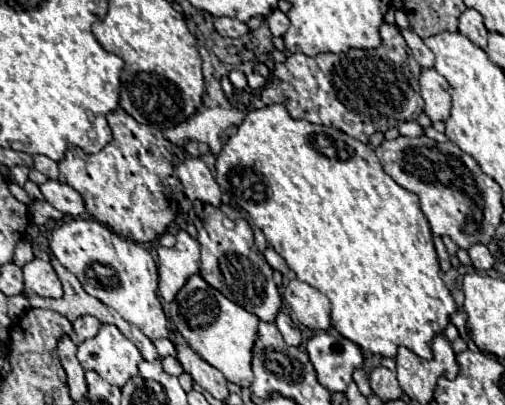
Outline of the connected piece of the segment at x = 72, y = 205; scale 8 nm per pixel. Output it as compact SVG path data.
M48 179L46 183L40 185L40 191L44 195L44 199L56 207L58 211L66 213L66 215L72 215L72 217L80 217L86 213L86 207L84 207L84 199L82 195L72 189L70 185L64 185L60 181L52 181Z

